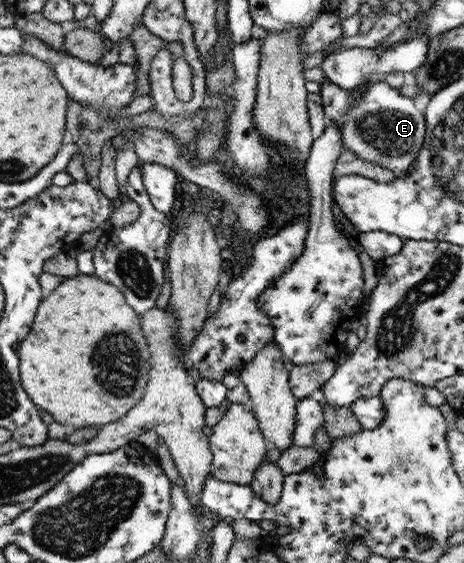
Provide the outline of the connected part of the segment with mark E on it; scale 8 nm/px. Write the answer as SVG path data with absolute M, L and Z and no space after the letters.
M325 78L319 92L328 122L341 127L343 150L351 149L357 157L393 171L405 173L417 159L425 141L425 114L417 110L413 98L402 96L398 90L383 82L371 81L367 91L343 91Z

